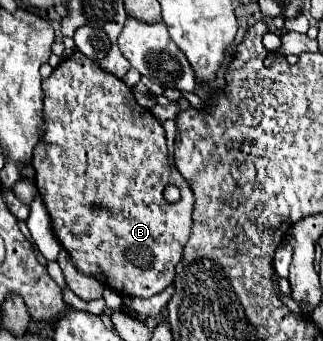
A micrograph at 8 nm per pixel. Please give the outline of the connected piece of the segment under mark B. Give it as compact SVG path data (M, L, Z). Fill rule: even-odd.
M73 53L69 59L61 61L61 65L51 73L51 77L47 81L43 81L43 93L45 93L45 99L43 99L43 137L41 141L35 145L35 151L33 151L33 169L35 169L35 185L39 189L39 195L43 197L43 203L51 215L51 223L53 223L53 233L55 237L59 239L59 243L67 249L67 253L71 255L75 267L81 271L81 273L87 273L87 275L93 275L95 279L99 279L105 287L109 289L115 289L119 295L133 295L133 297L153 297L157 293L161 293L165 287L169 287L173 283L173 273L175 273L175 265L179 263L181 259L181 253L183 253L183 247L189 239L189 233L191 233L191 227L193 227L193 219L191 219L191 211L193 211L193 195L191 195L191 189L189 187L183 187L181 189L181 199L177 203L167 203L165 197L163 197L163 191L165 187L171 183L169 179L183 179L175 169L173 165L169 163L169 153L167 153L167 145L165 145L165 131L161 127L161 123L151 115L149 109L141 107L135 97L133 97L133 91L121 81L117 79L115 75L103 71L101 67L97 67L95 61L87 59L85 55L81 53Z

